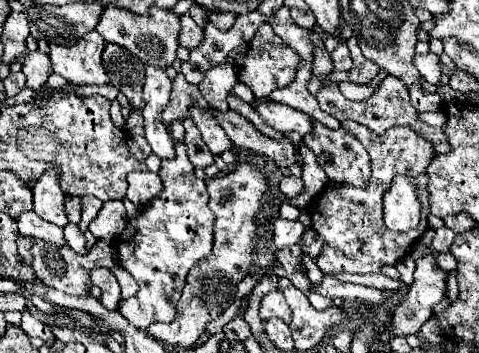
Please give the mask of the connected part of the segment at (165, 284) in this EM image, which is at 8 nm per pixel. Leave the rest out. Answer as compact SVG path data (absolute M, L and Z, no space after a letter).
M176 143L176 155L172 159L162 159L162 167L160 167L158 175L164 181L162 193L158 197L154 197L150 203L146 203L140 217L130 219L126 229L118 237L118 261L136 279L136 283L140 287L134 297L130 297L118 305L118 311L138 329L146 329L148 325L152 325L156 321L166 323L166 321L174 319L176 303L186 285L186 275L202 257L210 255L212 239L214 239L214 215L208 209L206 181L202 181L194 175L194 167L188 161L184 143Z

